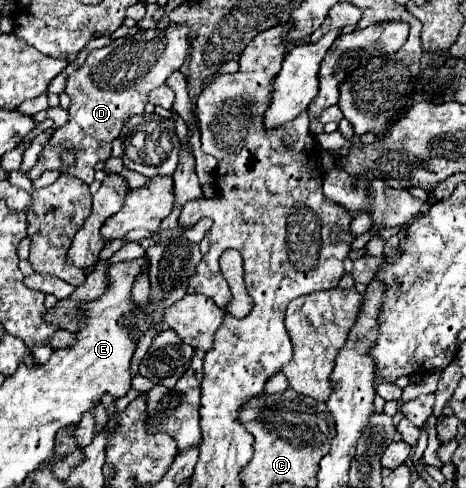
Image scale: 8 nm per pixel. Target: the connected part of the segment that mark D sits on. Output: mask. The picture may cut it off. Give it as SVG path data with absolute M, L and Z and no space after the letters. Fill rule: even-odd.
M168 26L164 30L150 28L132 36L118 38L114 44L90 52L86 62L68 78L66 94L72 100L68 108L70 122L52 134L38 158L38 164L30 170L30 178L36 180L46 170L62 170L82 178L84 184L92 184L94 164L110 158L112 140L122 132L124 124L132 116L144 114L150 90L164 84L174 70L180 70L188 58L188 52L190 42L186 26ZM68 144L82 144L82 158L76 160L76 166L64 166L60 158Z

